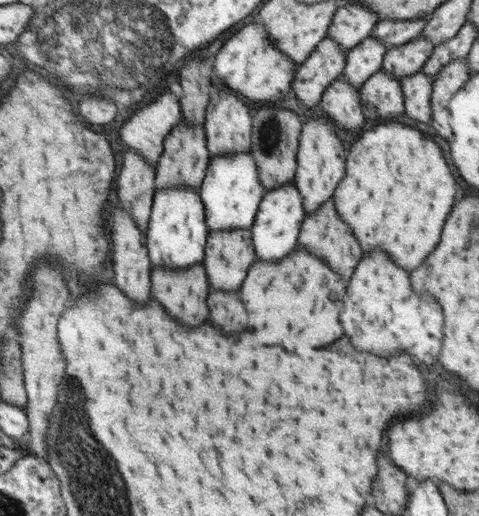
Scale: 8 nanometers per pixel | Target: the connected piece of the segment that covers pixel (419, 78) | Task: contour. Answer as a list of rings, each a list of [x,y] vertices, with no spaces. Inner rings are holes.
[[[416,73],[401,78],[404,89],[405,113],[418,120],[430,123],[433,119],[433,80],[426,73]]]

